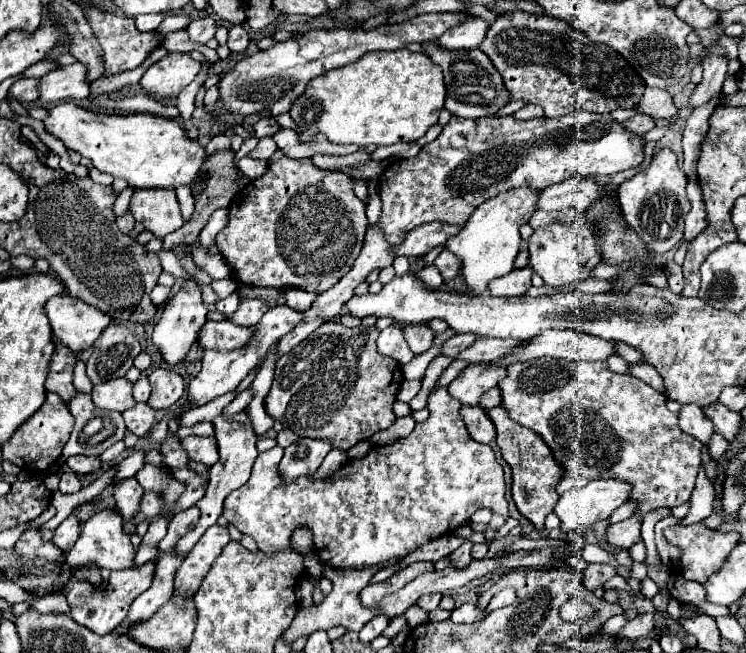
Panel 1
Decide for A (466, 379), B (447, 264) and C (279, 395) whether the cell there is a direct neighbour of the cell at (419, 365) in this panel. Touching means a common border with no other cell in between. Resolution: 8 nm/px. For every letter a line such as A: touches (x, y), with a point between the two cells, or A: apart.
A: apart
B: apart
C: touches (401, 371)

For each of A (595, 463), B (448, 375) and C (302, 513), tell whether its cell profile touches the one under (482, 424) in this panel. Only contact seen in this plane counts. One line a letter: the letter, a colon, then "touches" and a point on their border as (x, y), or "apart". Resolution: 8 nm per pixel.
A: apart
B: apart
C: touches (468, 431)

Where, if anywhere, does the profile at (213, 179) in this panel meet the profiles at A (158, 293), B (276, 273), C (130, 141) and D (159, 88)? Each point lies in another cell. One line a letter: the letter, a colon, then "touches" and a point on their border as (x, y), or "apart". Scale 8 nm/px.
A: apart
B: touches (234, 196)
C: touches (206, 177)
D: apart

